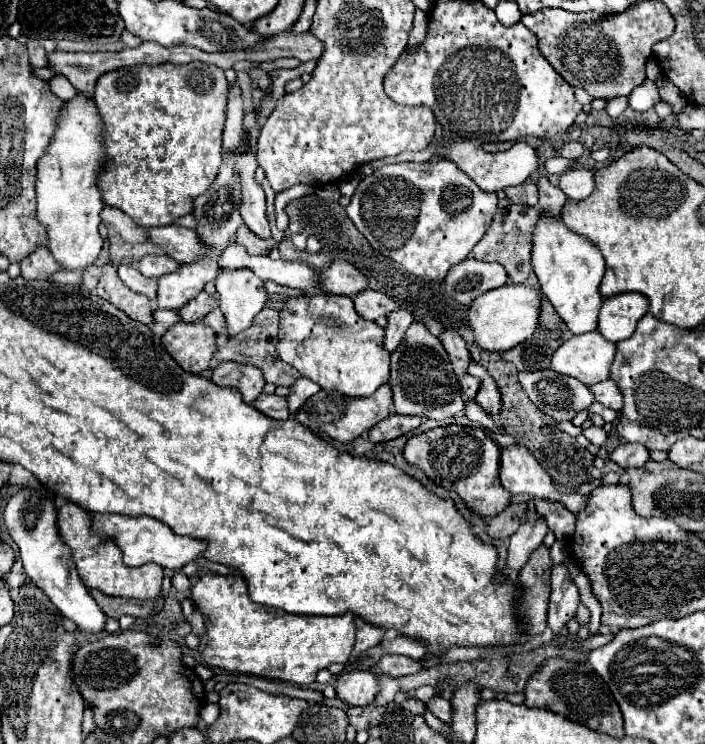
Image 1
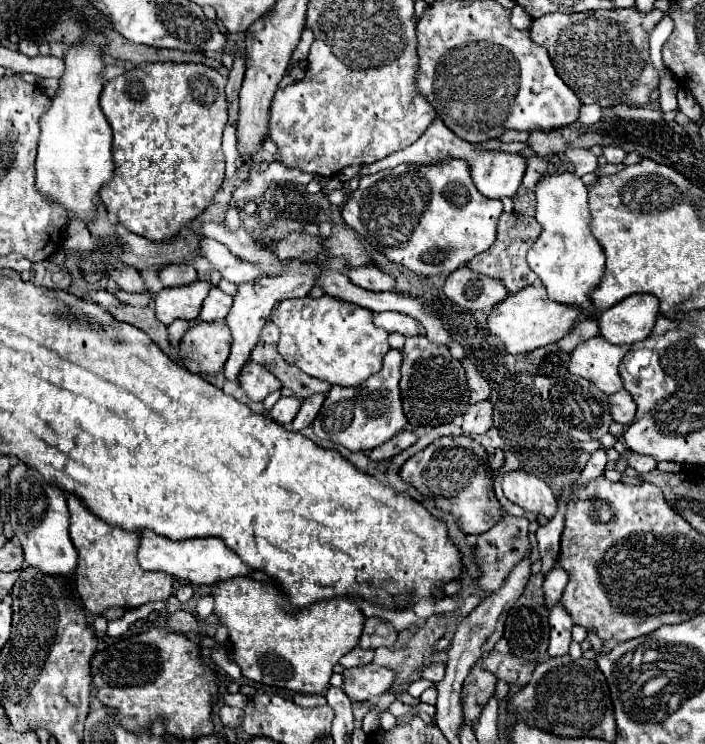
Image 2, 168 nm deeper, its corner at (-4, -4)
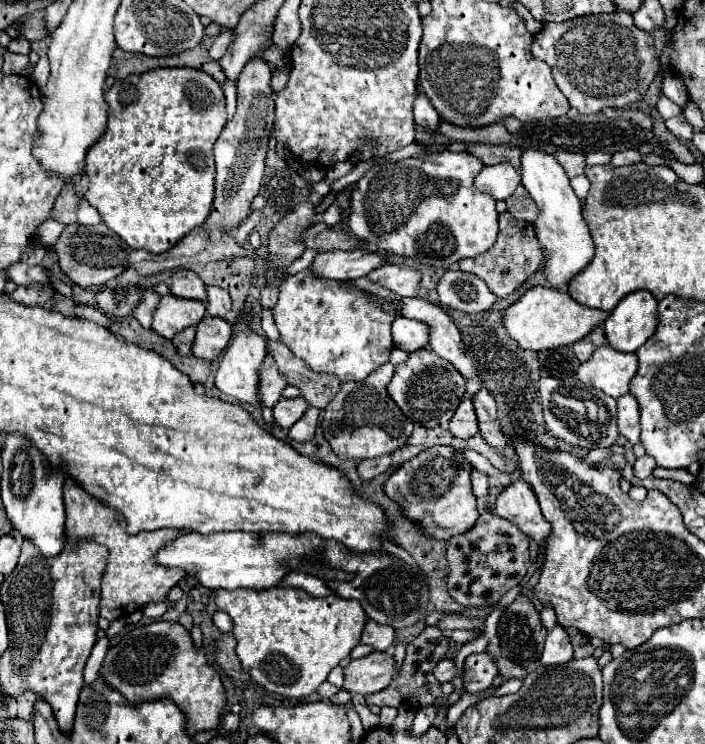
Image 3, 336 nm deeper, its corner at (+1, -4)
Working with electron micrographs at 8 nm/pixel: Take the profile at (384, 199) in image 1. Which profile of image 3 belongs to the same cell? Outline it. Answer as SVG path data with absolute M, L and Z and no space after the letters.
M441 152L429 156L415 156L391 164L373 166L355 186L351 194L349 228L375 250L407 256L423 266L449 268L461 258L471 258L487 252L499 234L495 200L475 188L473 180L481 172L483 162L467 152Z

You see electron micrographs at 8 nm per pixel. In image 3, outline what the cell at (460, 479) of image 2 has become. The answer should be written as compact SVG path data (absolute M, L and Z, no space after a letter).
M449 446L429 448L405 462L389 476L383 492L399 504L407 520L419 524L425 536L435 540L449 540L469 530L479 516L477 498L471 492L471 464Z

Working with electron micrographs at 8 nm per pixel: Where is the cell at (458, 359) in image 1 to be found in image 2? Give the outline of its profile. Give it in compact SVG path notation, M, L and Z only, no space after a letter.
M464 358L462 360L462 368L466 372L466 380L468 380L468 388L470 388L470 404L476 404L480 400L486 400L490 396L490 386L486 382L486 378L476 370L476 366Z

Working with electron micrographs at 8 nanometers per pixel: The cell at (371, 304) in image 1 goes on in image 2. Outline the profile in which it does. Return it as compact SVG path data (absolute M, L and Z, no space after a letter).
M378 312L374 314L374 324L388 332L400 332L404 336L414 336L420 332L416 320L400 312Z

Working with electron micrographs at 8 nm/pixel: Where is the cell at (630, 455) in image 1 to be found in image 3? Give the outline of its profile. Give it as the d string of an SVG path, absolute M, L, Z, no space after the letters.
M645 454L643 458L637 458L637 462L635 462L635 476L637 478L647 478L647 476L653 474L655 466L657 466L657 462L651 456Z

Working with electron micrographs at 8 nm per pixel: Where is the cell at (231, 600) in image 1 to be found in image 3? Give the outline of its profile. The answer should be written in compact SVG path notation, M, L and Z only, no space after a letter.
M271 588L269 592L217 592L217 608L233 620L237 658L253 682L269 692L303 698L313 694L327 674L359 644L367 616L357 600L337 596L315 598L301 588Z

